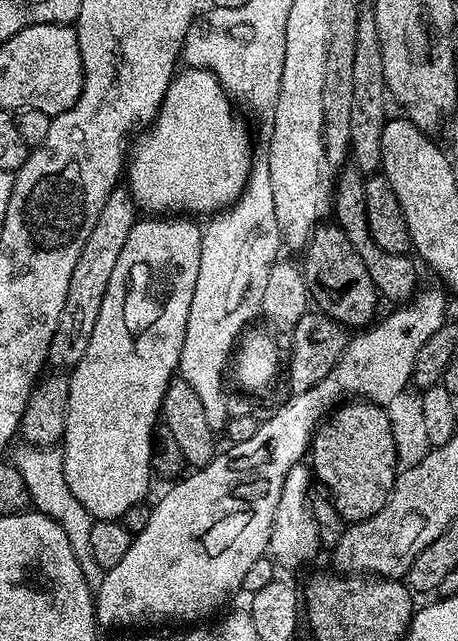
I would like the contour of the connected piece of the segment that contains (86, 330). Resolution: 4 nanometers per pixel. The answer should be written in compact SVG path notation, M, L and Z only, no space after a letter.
M127 187L113 188L106 198L106 206L102 206L102 214L98 214L94 230L90 230L90 238L86 238L86 246L82 246L82 254L78 254L74 274L70 274L66 302L62 306L62 314L58 314L54 338L50 338L48 358L53 365L74 366L82 354L86 354L86 346L90 346L90 338L94 334L94 322L98 322L98 310L102 310L102 298L106 298L106 286L110 286L110 274L114 274L114 262L118 262L118 254L122 254L122 246L126 246L126 237L137 219L138 209Z

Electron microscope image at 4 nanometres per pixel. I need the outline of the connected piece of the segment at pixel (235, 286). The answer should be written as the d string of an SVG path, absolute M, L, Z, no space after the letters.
M253 163L252 173L248 175L248 181L239 198L228 207L220 209L209 220L212 221L208 225L205 223L200 233L198 282L194 282L194 298L190 298L190 314L186 318L186 338L182 342L178 376L188 382L191 389L198 394L210 427L220 430L229 420L224 370L241 329L247 326L249 320L257 319L262 290L266 290L268 271L282 252L278 220L274 218L274 192L270 186L267 163Z

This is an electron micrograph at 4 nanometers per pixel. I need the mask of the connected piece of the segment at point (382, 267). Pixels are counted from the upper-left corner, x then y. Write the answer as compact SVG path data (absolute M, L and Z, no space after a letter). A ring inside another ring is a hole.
M344 166L340 169L337 178L334 195L332 198L331 215L335 223L340 225L341 230L350 238L358 258L362 258L362 266L366 266L366 274L374 282L377 293L392 302L407 302L412 299L417 291L416 268L407 259L407 255L398 252L387 252L382 250L370 238L370 230L366 222L366 206L364 205L364 182L365 177L360 170L354 166ZM336 215L336 216L335 216Z

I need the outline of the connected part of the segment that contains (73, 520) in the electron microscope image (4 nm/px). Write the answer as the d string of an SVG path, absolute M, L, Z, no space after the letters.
M22 446L16 456L12 458L16 469L22 474L23 481L26 482L29 501L39 512L58 522L66 532L66 538L73 547L74 556L82 568L83 578L86 584L94 592L101 588L104 581L105 569L98 566L97 560L90 550L90 530L94 523L94 518L89 511L82 506L78 498L71 493L66 485L63 453L56 448L34 448Z

